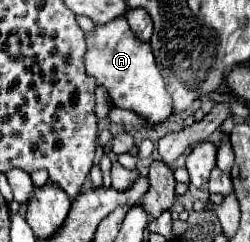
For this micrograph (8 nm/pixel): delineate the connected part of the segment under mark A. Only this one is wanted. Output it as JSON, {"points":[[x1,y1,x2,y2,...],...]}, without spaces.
{"points":[[112,19,102,27,94,27,92,33,86,33,86,55,84,55,86,75,96,79,96,85,104,87,116,107,126,107,152,127,164,123,172,117,174,107,170,95,166,95,164,79,158,71,156,59,152,55,150,43,140,41,124,19]]}

